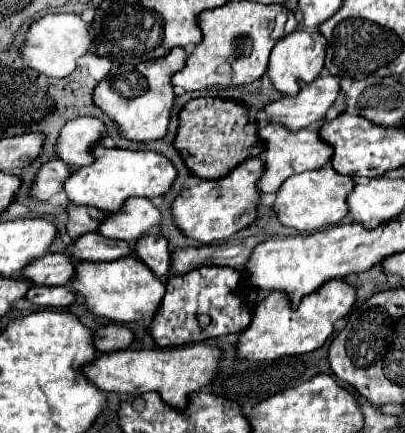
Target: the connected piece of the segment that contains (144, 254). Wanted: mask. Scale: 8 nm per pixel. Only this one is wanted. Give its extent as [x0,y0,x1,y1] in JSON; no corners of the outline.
[134,234,170,278]

